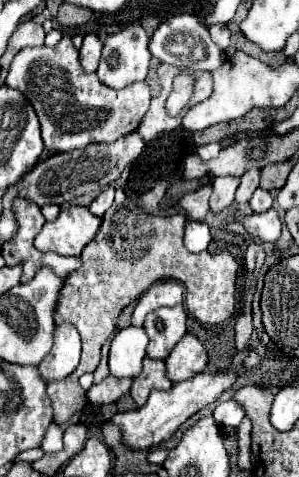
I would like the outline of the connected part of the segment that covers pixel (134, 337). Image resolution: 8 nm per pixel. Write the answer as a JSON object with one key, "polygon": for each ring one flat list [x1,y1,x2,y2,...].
{"polygon":[[127,326,121,328,109,348,109,370,117,378,133,378,141,370,141,362,145,358,147,334,143,328]]}

